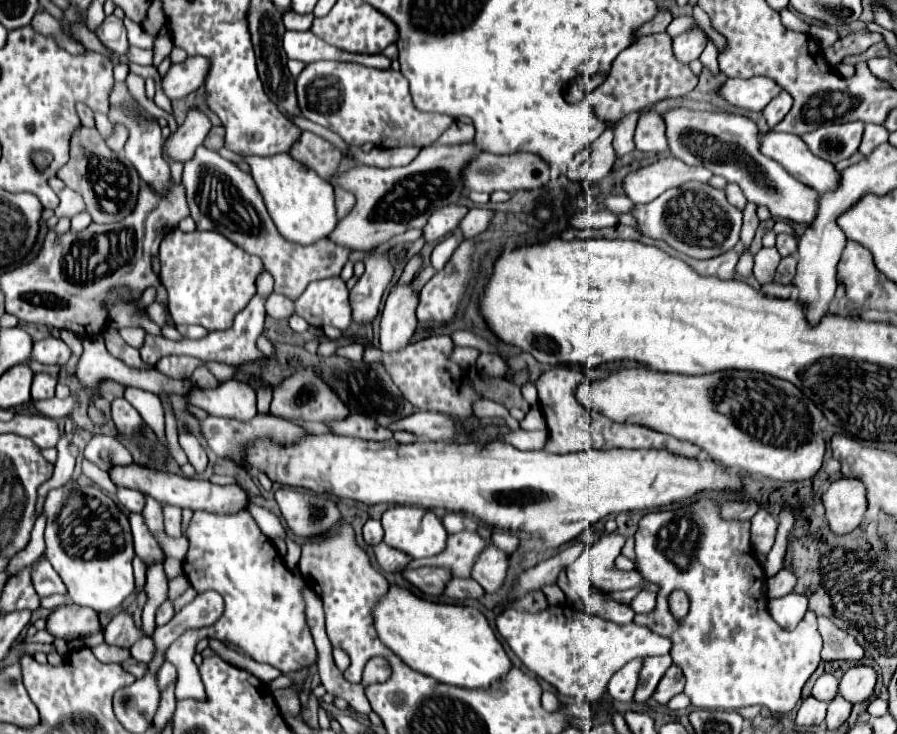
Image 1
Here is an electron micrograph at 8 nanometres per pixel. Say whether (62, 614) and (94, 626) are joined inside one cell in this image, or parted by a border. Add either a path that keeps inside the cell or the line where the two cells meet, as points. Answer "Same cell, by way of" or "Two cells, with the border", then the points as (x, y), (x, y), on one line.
Same cell, by way of (70, 614)

